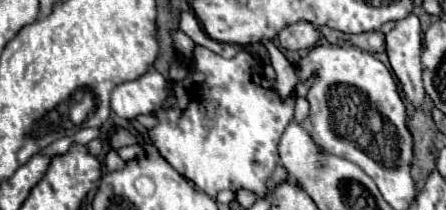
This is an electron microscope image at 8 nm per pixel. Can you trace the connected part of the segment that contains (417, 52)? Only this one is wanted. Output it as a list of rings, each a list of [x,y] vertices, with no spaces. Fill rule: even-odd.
[[[417,16],[395,22],[395,28],[385,36],[387,56],[395,76],[403,84],[409,102],[421,106],[425,90],[421,82],[421,22]]]

